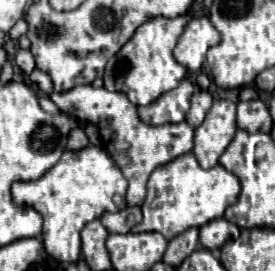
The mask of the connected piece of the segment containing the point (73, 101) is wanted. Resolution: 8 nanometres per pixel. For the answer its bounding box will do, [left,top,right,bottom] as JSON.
[50,86,194,206]

